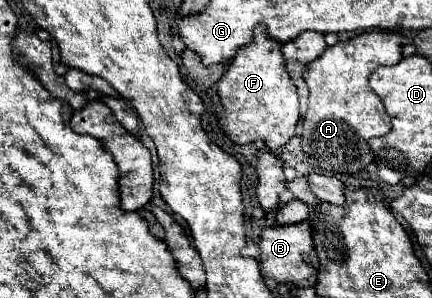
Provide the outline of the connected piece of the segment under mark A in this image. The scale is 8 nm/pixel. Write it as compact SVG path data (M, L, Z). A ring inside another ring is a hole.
M362 33L354 39L346 39L332 47L326 47L326 51L318 59L306 65L304 81L308 83L308 89L310 89L310 101L308 101L306 119L302 121L302 149L306 155L318 161L318 167L322 171L350 175L350 173L358 173L366 169L366 165L374 161L374 153L368 147L368 139L386 135L392 129L392 123L384 109L384 103L372 91L368 79L376 67L394 65L400 59L402 59L402 35L398 33Z

